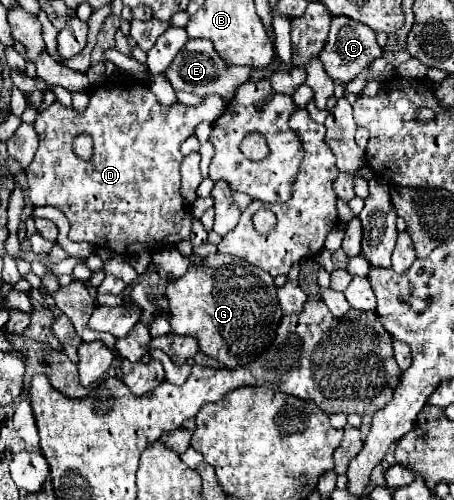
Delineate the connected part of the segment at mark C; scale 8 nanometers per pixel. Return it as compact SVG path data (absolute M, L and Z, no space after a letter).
M332 17L330 35L328 35L328 41L324 45L324 51L320 53L320 61L324 63L326 73L334 81L350 83L376 57L382 57L382 47L376 43L376 33L370 27L366 27L366 25L362 25L362 23L354 21L354 19L348 19L348 17Z

